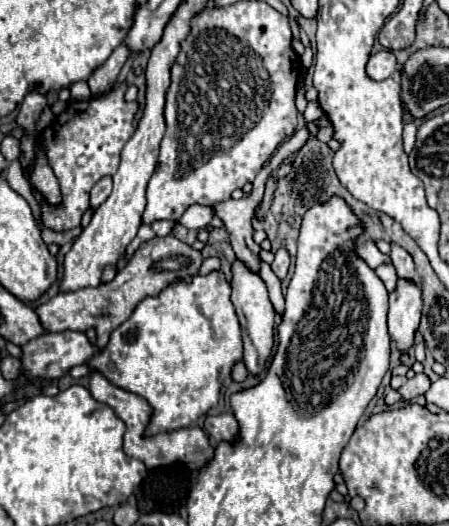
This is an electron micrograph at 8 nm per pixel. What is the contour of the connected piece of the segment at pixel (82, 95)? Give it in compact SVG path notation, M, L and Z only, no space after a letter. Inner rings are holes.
M86 81L74 83L70 87L70 91L72 91L72 99L76 99L76 101L82 101L82 99L88 99L90 97L90 89L88 89L88 83Z

